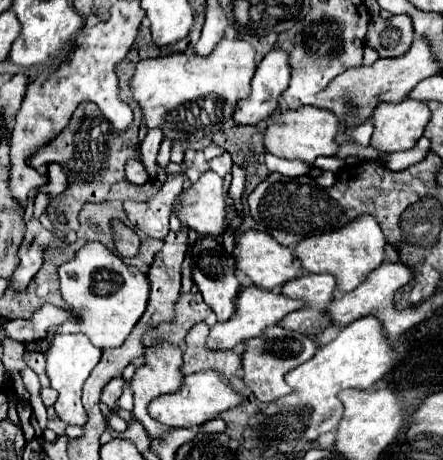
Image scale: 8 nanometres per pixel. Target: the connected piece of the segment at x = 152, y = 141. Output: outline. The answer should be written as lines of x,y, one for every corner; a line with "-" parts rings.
153,129
153,131
147,133
147,137
145,137
145,141
141,143
141,149
139,149
141,151
141,161
143,161
143,165
147,165
147,173
149,173
151,179
157,179
157,161
155,161
155,157
157,157
161,141
163,141
161,131

